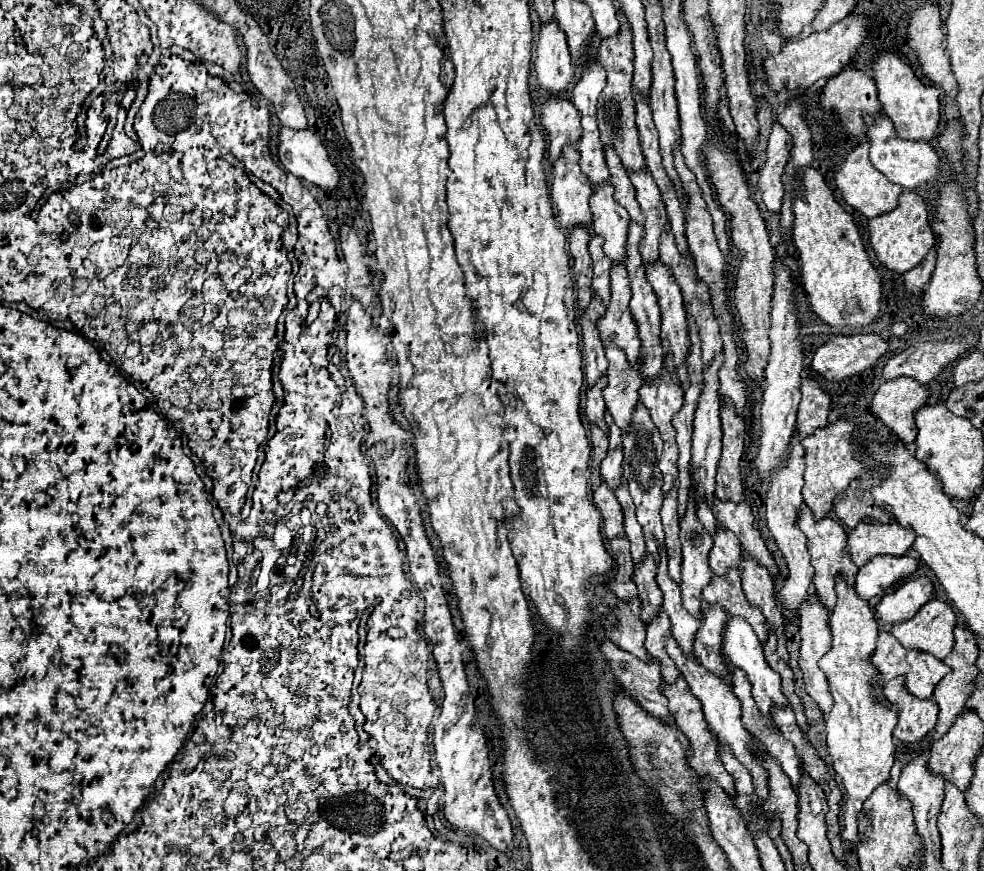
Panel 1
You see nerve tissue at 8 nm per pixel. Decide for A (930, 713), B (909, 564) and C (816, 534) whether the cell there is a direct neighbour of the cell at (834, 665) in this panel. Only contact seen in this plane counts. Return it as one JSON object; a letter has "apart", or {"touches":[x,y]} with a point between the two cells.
{"A":{"touches":[895,706]},"B":{"touches":[860,595]},"C":{"touches":[834,588]}}

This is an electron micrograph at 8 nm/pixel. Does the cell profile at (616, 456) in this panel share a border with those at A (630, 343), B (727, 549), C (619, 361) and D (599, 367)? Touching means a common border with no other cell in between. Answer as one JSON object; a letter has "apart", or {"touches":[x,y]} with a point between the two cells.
{"A":"apart","B":"apart","C":{"touches":[614,422]},"D":"apart"}

